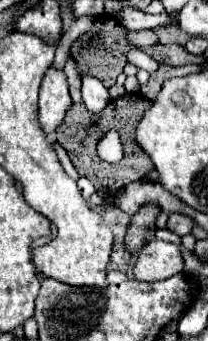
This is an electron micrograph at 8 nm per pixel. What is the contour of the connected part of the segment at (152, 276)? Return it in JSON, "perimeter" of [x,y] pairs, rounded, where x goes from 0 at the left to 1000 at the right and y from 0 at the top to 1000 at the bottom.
{"perimeter":[[[764,701],[716,707],[668,742],[639,801],[668,824],[774,824],[880,801],[880,754],[861,724]]]}

